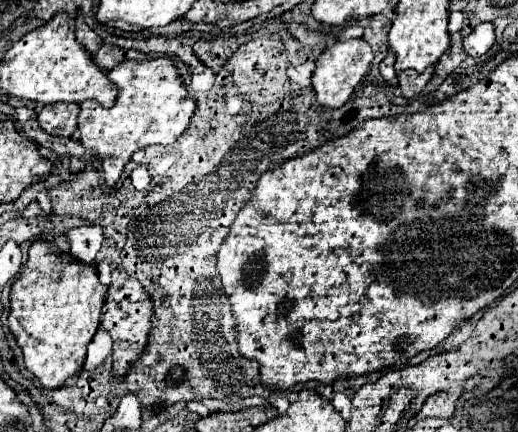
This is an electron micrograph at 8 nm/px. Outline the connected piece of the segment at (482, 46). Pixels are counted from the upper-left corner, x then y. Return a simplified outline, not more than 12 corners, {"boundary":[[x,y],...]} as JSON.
{"boundary":[[477,24],[463,38],[469,56],[483,56],[495,42],[493,24]]}

